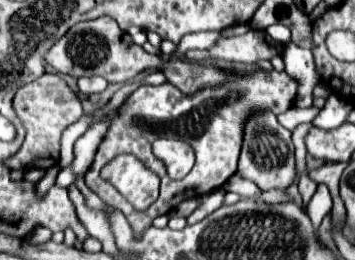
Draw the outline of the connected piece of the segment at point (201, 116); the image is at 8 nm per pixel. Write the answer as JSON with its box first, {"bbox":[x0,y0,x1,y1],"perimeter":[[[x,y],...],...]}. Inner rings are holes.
{"bbox":[86,70,298,236],"perimeter":[[[256,70],[250,74],[230,72],[224,84],[216,88],[204,88],[190,96],[182,94],[170,82],[164,82],[160,86],[144,84],[130,94],[130,98],[120,108],[120,114],[112,122],[108,134],[100,142],[96,158],[86,172],[86,186],[92,192],[96,192],[106,204],[122,210],[128,222],[132,222],[134,234],[140,236],[146,228],[152,226],[152,220],[156,216],[174,210],[180,202],[190,198],[190,194],[196,194],[198,198],[200,194],[220,188],[236,172],[246,120],[256,112],[274,112],[274,114],[286,112],[294,104],[296,94],[298,94],[298,82],[286,72],[278,72],[278,70],[270,70],[270,72]],[[158,138],[180,138],[194,148],[196,164],[186,178],[172,180],[166,172],[164,162],[160,162],[152,154],[152,142]],[[120,154],[136,156],[138,160],[142,160],[142,164],[148,170],[152,170],[160,178],[160,196],[146,212],[134,212],[134,208],[126,204],[126,198],[122,198],[122,194],[110,182],[100,178],[102,166],[106,166],[110,160],[114,160],[114,156]]]}

